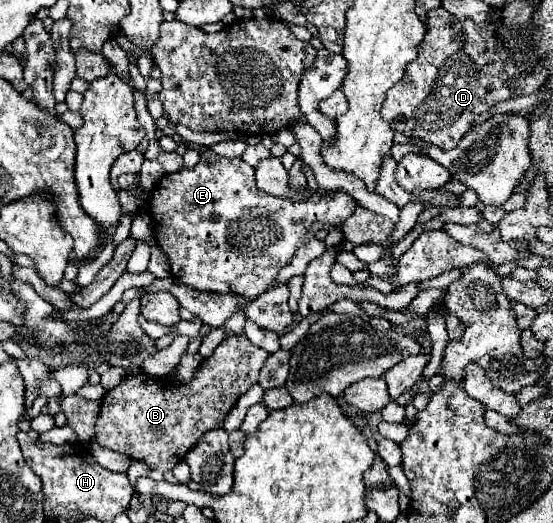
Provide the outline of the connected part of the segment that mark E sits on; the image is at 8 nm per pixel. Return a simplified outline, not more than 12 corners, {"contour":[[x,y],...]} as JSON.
{"contour":[[207,148],[155,184],[173,278],[257,298],[343,190],[273,198]]}

